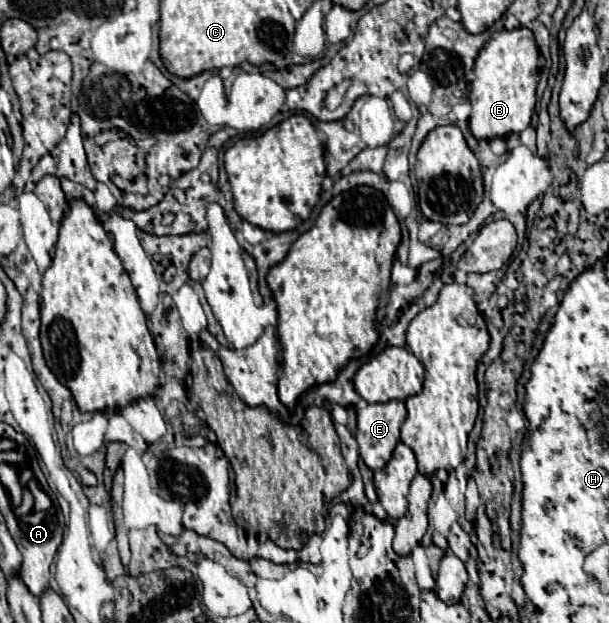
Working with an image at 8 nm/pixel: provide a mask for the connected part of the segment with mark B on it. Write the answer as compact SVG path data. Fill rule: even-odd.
M528 28L502 30L494 34L474 60L474 82L470 84L472 112L468 118L470 132L476 140L506 138L530 126L536 104L538 84L538 46Z

